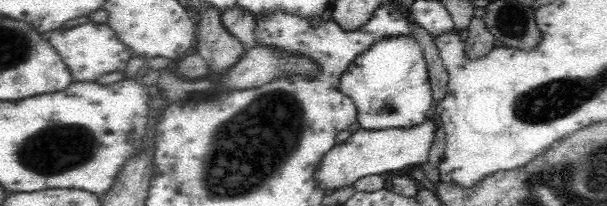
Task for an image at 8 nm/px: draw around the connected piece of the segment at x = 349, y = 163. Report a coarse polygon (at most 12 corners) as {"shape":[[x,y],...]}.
{"shape":[[434,121],[358,129],[323,154],[317,187],[427,163]]}

